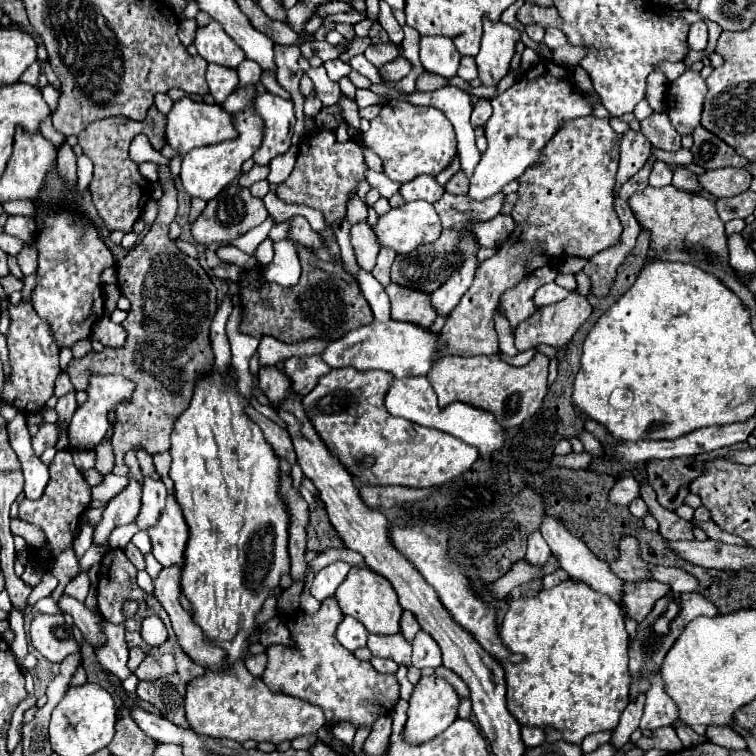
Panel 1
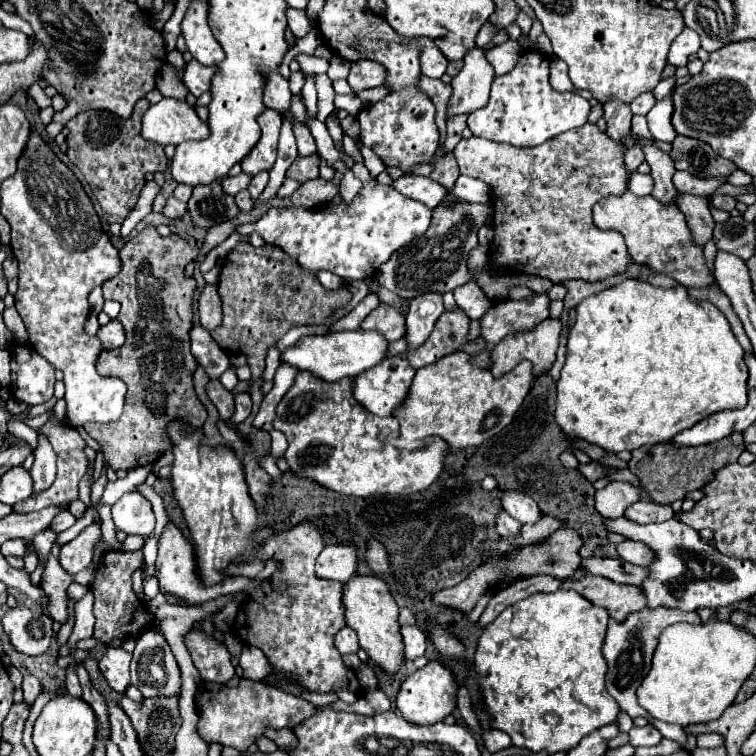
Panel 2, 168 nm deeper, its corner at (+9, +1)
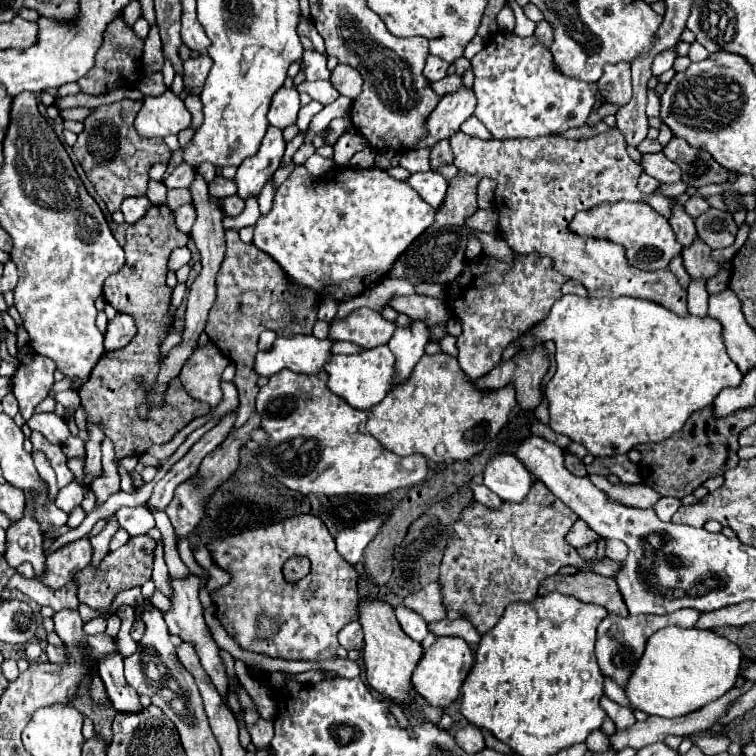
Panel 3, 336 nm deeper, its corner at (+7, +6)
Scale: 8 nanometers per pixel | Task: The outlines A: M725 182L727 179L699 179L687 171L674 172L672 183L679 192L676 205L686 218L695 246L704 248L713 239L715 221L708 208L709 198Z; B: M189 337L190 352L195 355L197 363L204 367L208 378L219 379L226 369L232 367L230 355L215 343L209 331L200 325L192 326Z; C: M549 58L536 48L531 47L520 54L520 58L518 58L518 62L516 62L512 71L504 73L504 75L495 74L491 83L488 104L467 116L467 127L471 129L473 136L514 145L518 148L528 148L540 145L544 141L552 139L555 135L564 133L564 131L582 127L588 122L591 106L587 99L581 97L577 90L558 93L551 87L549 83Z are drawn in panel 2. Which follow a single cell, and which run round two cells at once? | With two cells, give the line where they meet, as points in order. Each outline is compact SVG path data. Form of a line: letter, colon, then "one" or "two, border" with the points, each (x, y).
A: two, border (679, 193), (702, 195), (708, 198)
B: one
C: one

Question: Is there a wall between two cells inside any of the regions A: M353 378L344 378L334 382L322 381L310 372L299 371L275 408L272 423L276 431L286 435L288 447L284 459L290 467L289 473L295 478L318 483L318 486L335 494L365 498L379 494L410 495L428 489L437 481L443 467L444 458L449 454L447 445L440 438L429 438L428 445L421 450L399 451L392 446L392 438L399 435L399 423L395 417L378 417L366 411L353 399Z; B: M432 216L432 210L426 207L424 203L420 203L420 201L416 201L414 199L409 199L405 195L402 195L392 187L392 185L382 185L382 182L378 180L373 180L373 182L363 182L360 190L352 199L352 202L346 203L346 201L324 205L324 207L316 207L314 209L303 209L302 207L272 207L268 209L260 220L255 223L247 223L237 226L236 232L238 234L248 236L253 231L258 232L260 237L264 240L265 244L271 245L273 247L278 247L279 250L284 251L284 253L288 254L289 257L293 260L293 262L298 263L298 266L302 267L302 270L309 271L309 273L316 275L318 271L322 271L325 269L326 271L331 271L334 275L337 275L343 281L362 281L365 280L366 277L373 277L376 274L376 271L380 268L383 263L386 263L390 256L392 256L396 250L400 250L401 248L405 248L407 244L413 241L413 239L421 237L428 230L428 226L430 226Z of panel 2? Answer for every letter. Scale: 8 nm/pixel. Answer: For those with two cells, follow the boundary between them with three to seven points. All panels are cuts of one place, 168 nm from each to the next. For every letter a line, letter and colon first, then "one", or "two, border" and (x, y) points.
A: one
B: one

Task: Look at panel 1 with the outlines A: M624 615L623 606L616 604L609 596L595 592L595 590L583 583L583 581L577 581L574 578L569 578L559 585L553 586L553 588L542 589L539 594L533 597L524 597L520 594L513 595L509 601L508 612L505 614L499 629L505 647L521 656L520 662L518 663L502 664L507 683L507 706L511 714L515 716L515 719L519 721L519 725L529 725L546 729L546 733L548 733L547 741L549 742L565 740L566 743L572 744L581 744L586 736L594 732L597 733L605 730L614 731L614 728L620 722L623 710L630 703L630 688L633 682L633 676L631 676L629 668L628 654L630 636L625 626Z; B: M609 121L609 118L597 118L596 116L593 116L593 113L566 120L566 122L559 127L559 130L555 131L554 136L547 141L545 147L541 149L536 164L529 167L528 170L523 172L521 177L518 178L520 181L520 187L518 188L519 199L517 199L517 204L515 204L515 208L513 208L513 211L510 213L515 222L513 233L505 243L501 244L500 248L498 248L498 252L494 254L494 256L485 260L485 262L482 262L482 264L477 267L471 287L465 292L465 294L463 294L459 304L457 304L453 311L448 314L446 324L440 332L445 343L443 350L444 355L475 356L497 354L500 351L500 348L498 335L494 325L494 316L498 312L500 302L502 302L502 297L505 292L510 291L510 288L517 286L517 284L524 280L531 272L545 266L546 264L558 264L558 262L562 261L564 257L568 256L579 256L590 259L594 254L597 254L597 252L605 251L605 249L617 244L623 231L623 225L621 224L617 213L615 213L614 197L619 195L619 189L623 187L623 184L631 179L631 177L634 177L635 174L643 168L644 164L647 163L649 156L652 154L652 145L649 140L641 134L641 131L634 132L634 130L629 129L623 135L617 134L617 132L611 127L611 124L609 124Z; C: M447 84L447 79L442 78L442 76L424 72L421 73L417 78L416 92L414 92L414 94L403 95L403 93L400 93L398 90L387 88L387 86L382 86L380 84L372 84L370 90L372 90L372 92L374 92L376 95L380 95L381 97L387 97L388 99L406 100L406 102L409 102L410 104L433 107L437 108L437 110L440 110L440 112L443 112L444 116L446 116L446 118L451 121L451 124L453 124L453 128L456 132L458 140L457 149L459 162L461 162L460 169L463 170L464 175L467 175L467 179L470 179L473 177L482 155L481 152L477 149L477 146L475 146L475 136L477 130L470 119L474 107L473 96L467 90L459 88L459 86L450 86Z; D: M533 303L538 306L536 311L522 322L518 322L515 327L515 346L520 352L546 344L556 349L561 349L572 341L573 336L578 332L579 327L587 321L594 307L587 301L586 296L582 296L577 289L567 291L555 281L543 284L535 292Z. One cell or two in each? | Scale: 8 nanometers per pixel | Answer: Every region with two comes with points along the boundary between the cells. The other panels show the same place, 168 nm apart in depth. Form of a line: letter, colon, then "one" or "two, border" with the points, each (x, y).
A: one
B: two, border (622, 135), (619, 144), (618, 168), (613, 186), (613, 193), (615, 195)
C: two, border (446, 85), (433, 88), (430, 91), (416, 91)
D: two, border (568, 291), (559, 301), (538, 307)

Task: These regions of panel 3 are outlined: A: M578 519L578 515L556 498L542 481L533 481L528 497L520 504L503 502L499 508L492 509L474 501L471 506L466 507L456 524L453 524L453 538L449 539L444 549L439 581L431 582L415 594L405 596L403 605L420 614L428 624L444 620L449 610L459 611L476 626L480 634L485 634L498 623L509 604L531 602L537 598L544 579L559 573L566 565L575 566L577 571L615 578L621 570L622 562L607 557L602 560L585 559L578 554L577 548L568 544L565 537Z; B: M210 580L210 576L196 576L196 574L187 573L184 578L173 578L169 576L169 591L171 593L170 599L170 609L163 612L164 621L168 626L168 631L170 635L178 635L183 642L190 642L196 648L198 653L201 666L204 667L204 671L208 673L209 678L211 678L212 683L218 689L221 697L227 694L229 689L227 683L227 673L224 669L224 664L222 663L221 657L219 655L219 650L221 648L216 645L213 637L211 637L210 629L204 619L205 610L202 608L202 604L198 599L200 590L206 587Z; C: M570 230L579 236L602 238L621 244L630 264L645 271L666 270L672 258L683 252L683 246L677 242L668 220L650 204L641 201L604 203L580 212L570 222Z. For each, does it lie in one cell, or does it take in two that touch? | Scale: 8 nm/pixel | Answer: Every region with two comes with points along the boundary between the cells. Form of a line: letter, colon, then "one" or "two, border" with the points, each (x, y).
A: two, border (439, 581), (443, 605), (448, 610)
B: one
C: one

